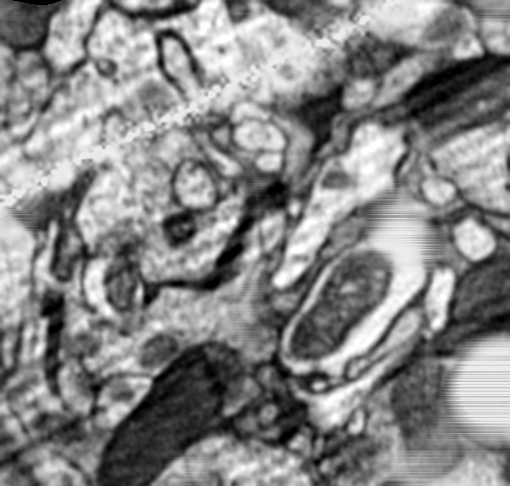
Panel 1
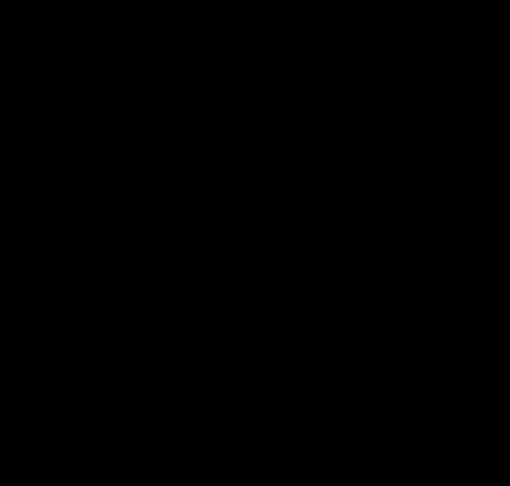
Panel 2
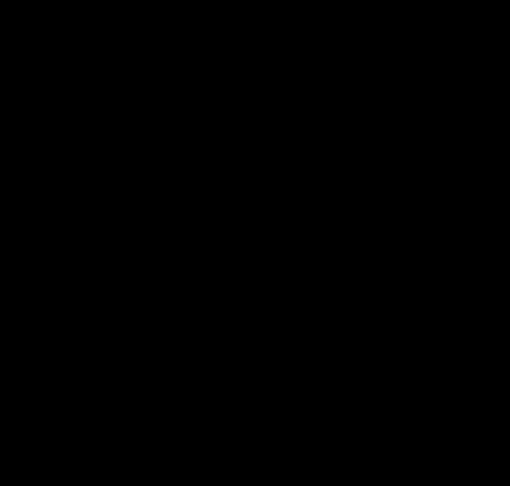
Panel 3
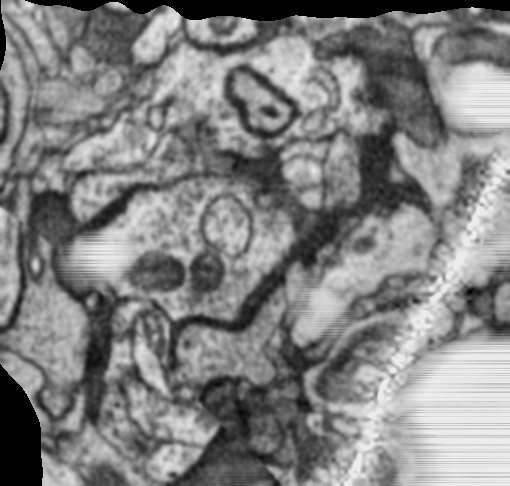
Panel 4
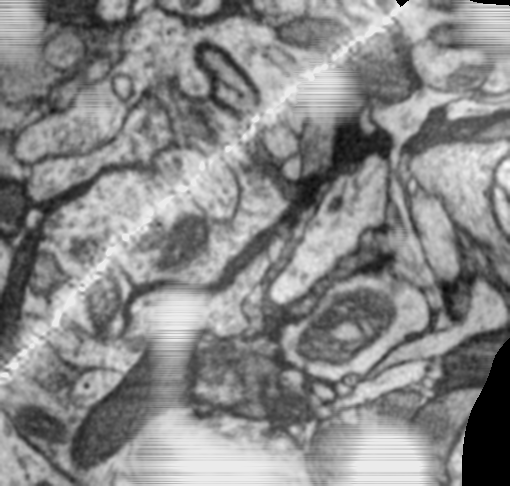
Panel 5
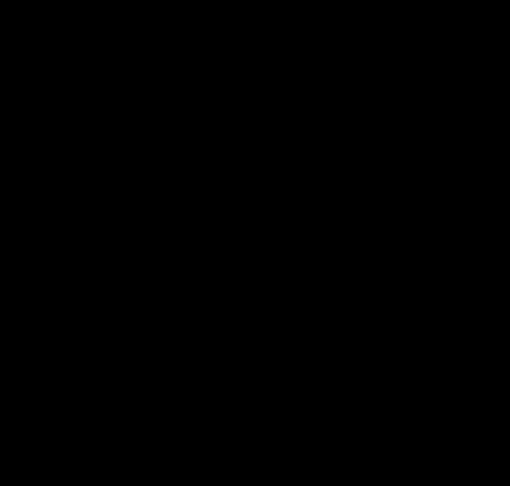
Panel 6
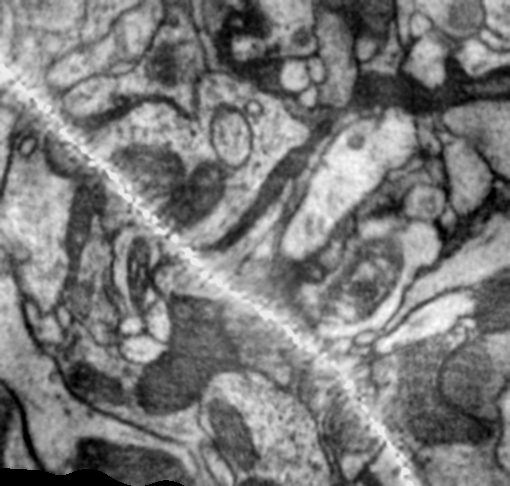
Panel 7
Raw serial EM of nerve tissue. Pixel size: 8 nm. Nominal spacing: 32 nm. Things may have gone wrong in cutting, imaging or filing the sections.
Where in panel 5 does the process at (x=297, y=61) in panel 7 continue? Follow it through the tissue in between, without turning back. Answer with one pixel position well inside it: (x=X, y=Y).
(x=280, y=145)

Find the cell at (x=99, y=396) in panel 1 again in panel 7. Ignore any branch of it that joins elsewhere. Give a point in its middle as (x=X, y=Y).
(x=139, y=351)

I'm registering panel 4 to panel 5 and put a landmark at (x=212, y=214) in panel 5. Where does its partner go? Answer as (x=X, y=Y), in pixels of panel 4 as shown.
(x=225, y=253)

